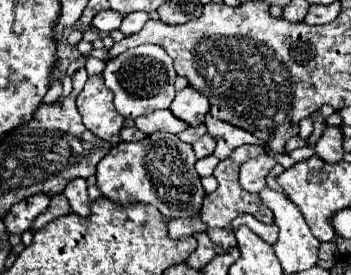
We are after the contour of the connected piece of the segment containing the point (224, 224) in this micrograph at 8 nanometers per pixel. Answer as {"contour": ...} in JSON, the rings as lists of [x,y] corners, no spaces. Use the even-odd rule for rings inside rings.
{"contour":[[[241,145],[237,147],[237,151],[233,151],[227,159],[219,161],[219,165],[215,167],[213,171],[213,177],[217,179],[219,187],[205,195],[203,199],[203,207],[201,207],[201,219],[205,221],[207,225],[207,235],[211,237],[211,241],[215,243],[215,251],[217,253],[225,253],[227,247],[233,247],[235,245],[235,235],[233,235],[233,229],[231,229],[231,221],[243,213],[251,213],[255,215],[259,221],[265,221],[265,223],[273,223],[273,211],[269,211],[269,207],[265,207],[259,199],[257,193],[247,193],[245,189],[241,189],[241,185],[237,183],[237,173],[239,173],[239,167],[241,163],[245,163],[249,157],[257,157],[257,155],[263,155],[265,153],[265,147],[261,145]]]}

